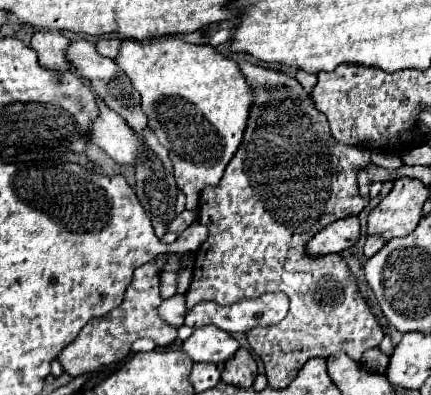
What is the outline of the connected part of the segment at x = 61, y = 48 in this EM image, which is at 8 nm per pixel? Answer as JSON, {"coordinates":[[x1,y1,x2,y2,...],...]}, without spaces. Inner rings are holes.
{"coordinates":[[37,31,31,39,31,47,37,51,39,65,43,69,55,71,57,75,63,71,71,71,71,73,79,75,77,67,65,57,69,45,71,45,71,41,67,37,63,37,59,31,45,31,45,33]]}

